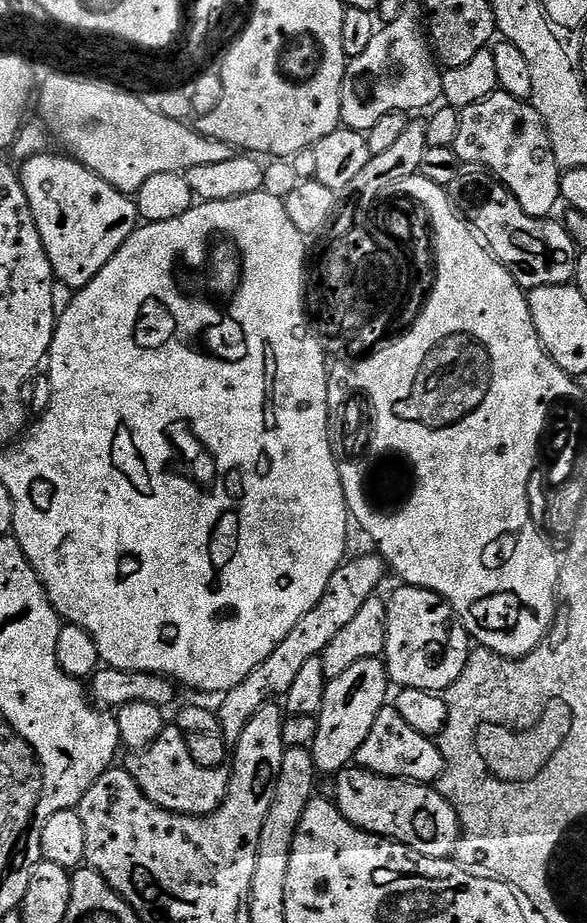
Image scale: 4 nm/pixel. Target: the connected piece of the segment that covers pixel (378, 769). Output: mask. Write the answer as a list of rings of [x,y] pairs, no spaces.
[[[385,706],[378,718],[374,718],[374,726],[370,726],[370,734],[366,734],[366,742],[362,742],[355,763],[379,776],[414,780],[429,786],[435,785],[444,772],[439,743],[433,737],[418,734],[418,730],[414,730],[402,719],[402,714],[398,714],[395,706]]]

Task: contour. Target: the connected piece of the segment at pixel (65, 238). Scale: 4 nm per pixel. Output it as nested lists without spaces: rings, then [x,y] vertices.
[[[52,150],[42,151],[23,161],[18,175],[22,190],[26,190],[42,246],[46,246],[53,277],[79,290],[122,250],[126,238],[138,227],[138,213],[131,195],[119,192],[71,155],[63,155],[55,156]]]

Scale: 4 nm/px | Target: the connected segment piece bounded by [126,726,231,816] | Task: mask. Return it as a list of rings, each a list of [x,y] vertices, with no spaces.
[[[166,726],[149,748],[141,748],[126,761],[128,773],[156,805],[185,816],[208,816],[220,808],[228,794],[231,773],[224,768],[203,768],[190,758],[188,738],[181,728]]]

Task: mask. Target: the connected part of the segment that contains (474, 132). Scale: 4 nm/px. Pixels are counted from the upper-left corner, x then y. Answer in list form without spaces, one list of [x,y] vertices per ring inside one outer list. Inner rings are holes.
[[[494,91],[482,102],[474,102],[470,106],[459,109],[458,138],[454,138],[452,149],[458,154],[461,164],[477,164],[491,172],[501,184],[505,184],[518,198],[518,206],[526,210],[534,218],[548,218],[553,215],[556,203],[561,203],[560,179],[562,169],[554,158],[554,146],[550,142],[550,134],[546,130],[546,122],[542,122],[542,114],[527,100],[519,100],[502,91]]]

